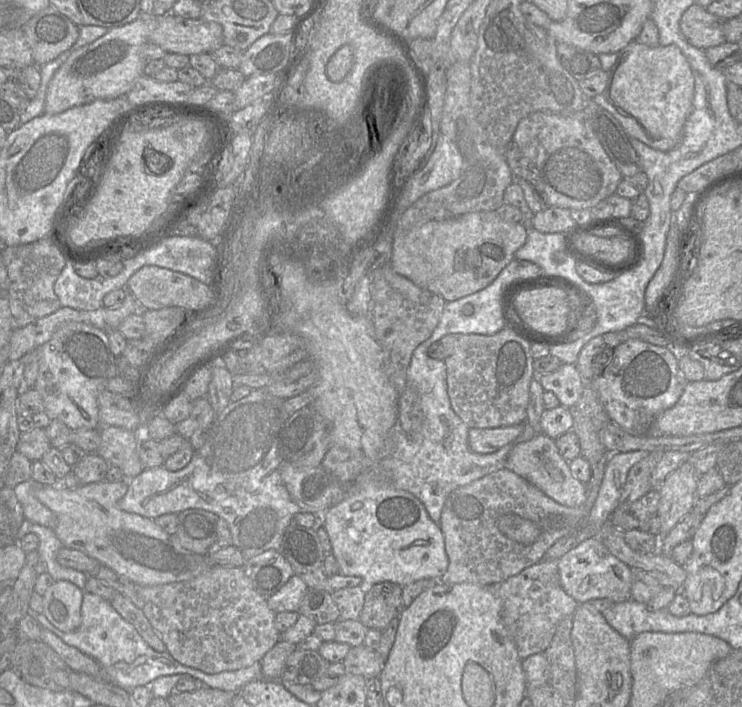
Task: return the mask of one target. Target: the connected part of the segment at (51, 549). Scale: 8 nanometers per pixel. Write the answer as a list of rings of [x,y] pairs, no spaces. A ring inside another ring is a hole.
[[[25,519],[16,534],[16,541],[19,542],[28,533],[34,533],[38,536],[39,547],[37,551],[40,560],[45,563],[47,572],[54,580],[70,581],[83,591],[86,591],[85,586],[89,575],[75,569],[63,567],[58,563],[57,553],[63,547],[63,544],[56,536],[54,529]]]

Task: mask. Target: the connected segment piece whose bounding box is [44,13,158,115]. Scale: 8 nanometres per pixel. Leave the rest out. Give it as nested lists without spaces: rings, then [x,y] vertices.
[[[140,13],[139,17],[133,22],[110,28],[102,37],[73,52],[55,72],[48,84],[44,113],[54,115],[75,106],[89,104],[97,99],[109,100],[125,96],[133,87],[135,81],[144,74],[147,63],[141,58],[141,48],[148,42],[151,32],[156,28],[157,18],[154,15]]]

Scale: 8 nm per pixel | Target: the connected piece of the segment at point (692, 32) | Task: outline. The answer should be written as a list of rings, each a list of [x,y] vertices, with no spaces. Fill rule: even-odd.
[[[696,3],[689,6],[683,13],[680,30],[690,45],[701,50],[726,42],[724,20]]]

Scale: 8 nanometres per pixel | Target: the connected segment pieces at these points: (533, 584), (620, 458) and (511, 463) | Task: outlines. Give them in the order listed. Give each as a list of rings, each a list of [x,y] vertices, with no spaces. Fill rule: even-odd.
[[[543,559],[490,587],[501,600],[502,619],[516,643],[521,660],[536,653],[544,653],[558,624],[565,617],[572,615],[579,605],[561,586],[556,559]]]
[[[636,450],[610,453],[597,498],[590,510],[587,525],[576,532],[576,544],[590,537],[596,537],[601,526],[609,521],[611,513],[621,504],[621,493],[630,468],[647,457],[650,452]]]
[[[543,433],[525,442],[517,443],[511,449],[505,468],[524,478],[554,501],[568,507],[583,506],[586,501],[586,485],[574,478],[569,462],[560,455],[555,440]]]

